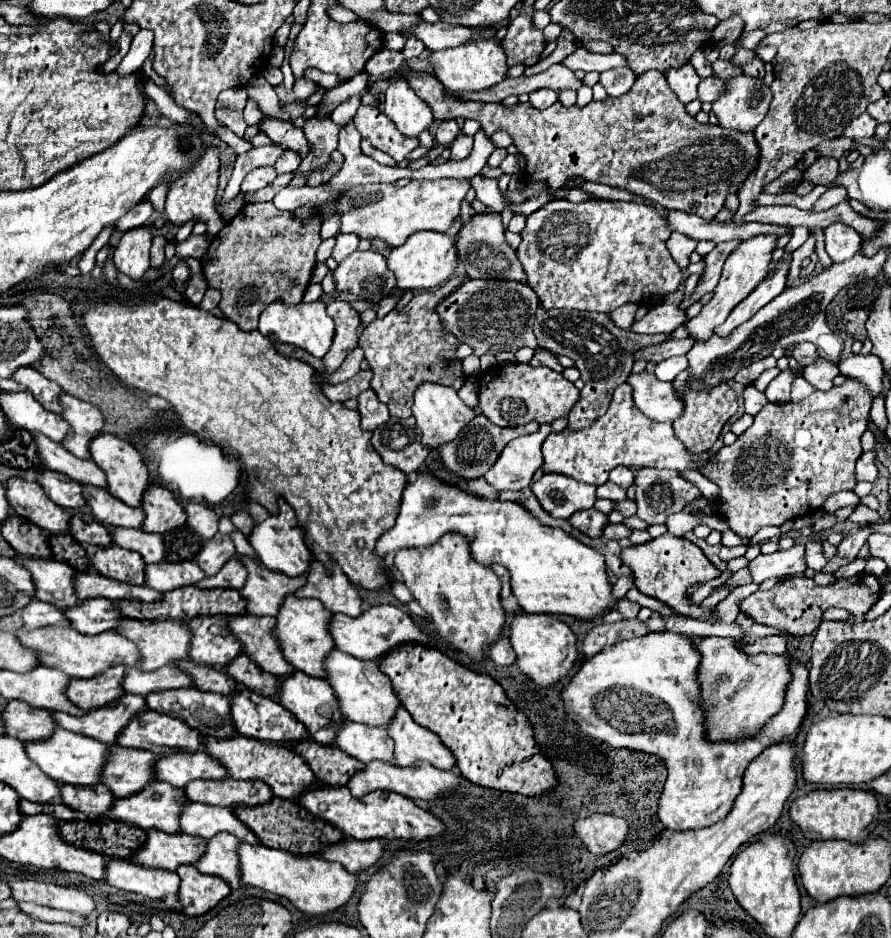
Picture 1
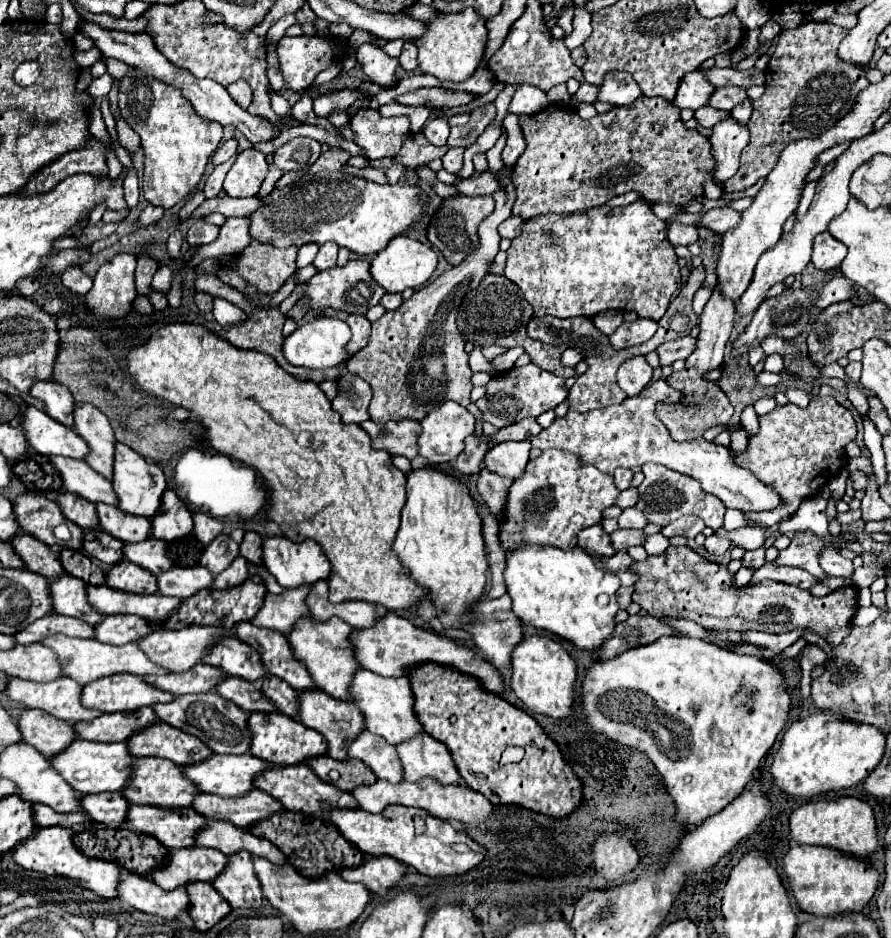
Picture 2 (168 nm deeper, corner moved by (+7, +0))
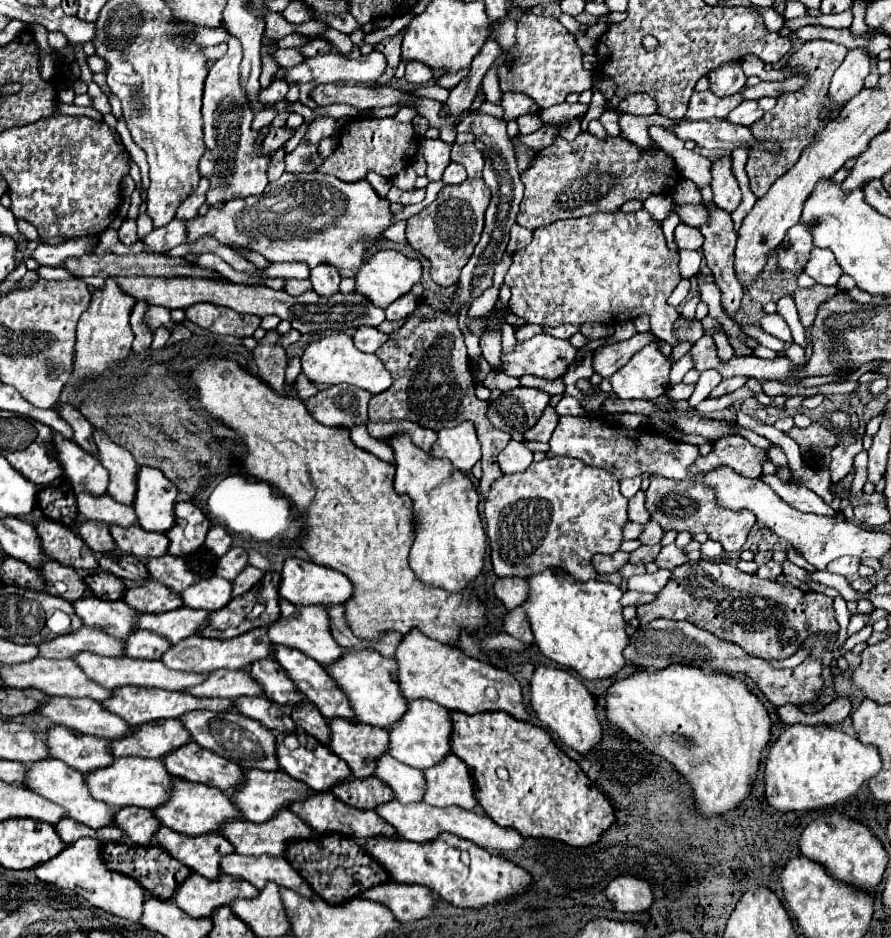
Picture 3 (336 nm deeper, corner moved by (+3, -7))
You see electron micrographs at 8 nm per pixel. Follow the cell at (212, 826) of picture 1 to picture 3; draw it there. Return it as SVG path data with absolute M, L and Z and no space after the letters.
M226 855L222 859L222 871L226 875L236 875L248 883L252 883L256 889L264 887L264 883L274 881L280 887L292 889L292 891L302 891L306 889L304 877L286 861L286 859L276 859L276 857L246 857L246 855Z

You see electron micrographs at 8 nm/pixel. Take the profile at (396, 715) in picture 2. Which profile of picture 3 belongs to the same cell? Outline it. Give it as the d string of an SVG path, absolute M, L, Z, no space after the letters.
M426 699L408 701L406 715L390 729L390 755L410 767L428 769L440 763L442 757L452 753L450 749L450 735L452 735L452 719L446 707L440 707Z

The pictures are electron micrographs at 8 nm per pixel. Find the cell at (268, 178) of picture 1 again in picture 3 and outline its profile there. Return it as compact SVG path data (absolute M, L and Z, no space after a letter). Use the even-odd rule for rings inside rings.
M231 36L228 41L226 55L216 61L206 77L204 87L204 143L218 145L216 149L206 149L206 153L200 157L200 175L210 181L210 189L206 193L206 205L218 205L236 197L250 197L264 191L268 185L268 165L270 155L262 155L260 149L256 149L258 133L252 131L252 119L254 109L244 99L244 89L240 84L240 64L242 61L242 46L238 39ZM236 45L236 47L234 47ZM208 169L212 169L208 173Z

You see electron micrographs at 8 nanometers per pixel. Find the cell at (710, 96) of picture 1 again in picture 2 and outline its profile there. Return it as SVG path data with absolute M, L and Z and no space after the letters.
M722 86L722 88L716 88L712 92L708 104L714 106L714 108L718 108L718 110L730 112L744 98L746 98L746 90L744 88L738 88L738 86Z

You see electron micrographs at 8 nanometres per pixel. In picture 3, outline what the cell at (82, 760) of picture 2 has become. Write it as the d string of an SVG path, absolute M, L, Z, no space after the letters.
M120 757L114 759L112 767L94 771L86 775L90 795L98 801L104 801L116 809L122 807L146 807L156 809L164 805L172 795L174 777L166 771L162 759L140 759L140 757Z

